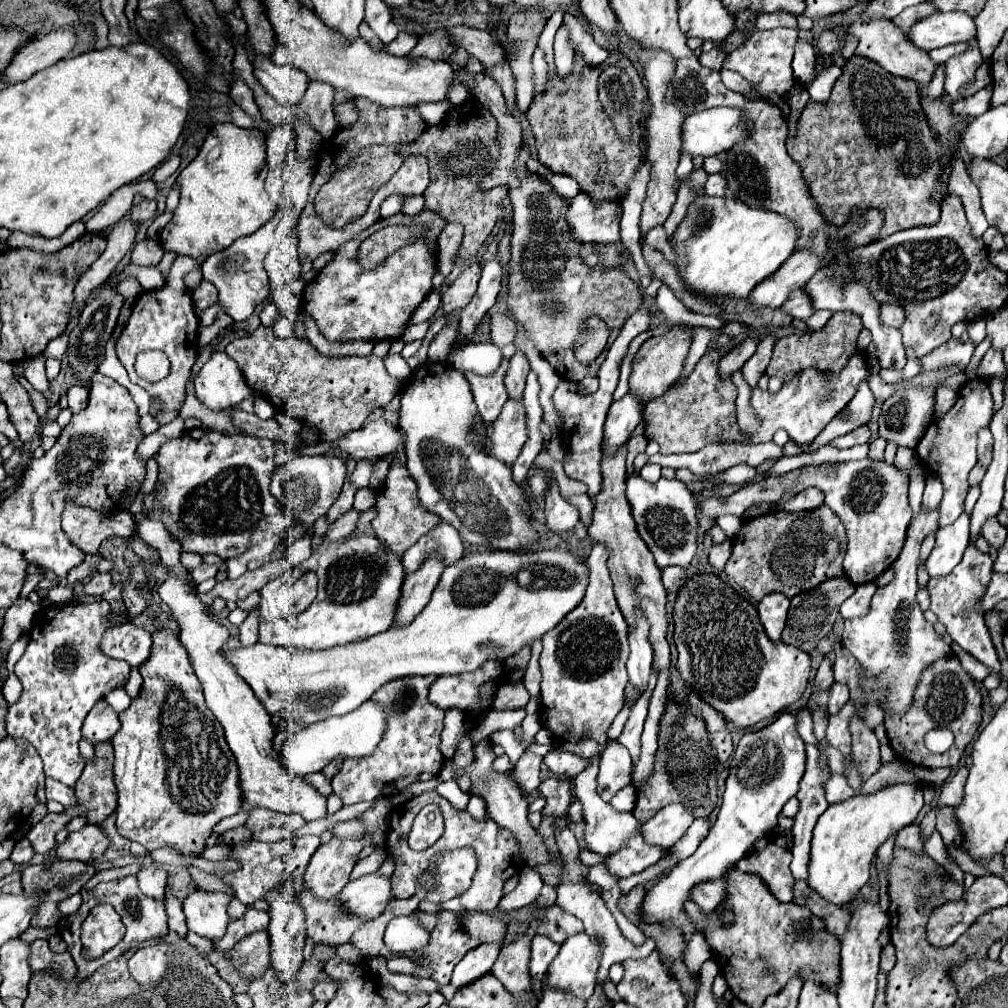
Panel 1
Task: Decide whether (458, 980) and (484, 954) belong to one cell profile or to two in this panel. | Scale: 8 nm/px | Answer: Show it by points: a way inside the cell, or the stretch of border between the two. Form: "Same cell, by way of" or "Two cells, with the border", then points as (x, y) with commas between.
Same cell, by way of (468, 964)

